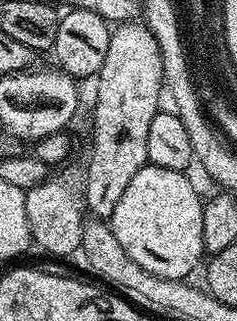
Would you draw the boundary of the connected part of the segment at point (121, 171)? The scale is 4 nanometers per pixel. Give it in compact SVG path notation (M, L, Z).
M122 23L117 26L111 32L110 42L108 43L108 55L104 55L104 67L100 67L98 76L96 78L96 84L98 84L98 90L94 93L94 154L90 157L90 162L84 166L84 172L86 174L86 193L85 193L85 210L89 213L89 216L94 219L109 219L112 215L112 211L116 211L116 203L120 203L120 195L124 195L124 190L127 189L128 183L132 183L132 179L136 176L136 171L143 169L146 164L146 156L148 155L148 130L152 124L152 119L160 111L158 105L164 101L164 86L162 84L162 52L163 46L158 46L158 41L154 38L154 33L150 29L145 29L141 23Z

